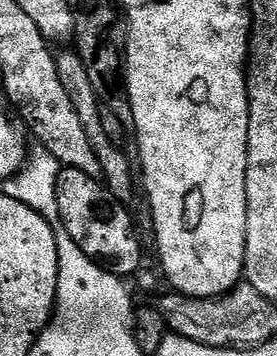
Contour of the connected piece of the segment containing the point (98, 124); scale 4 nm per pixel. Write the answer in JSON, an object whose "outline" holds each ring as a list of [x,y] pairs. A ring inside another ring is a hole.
{"outline":[[[69,48],[62,54],[56,55],[57,67],[59,68],[59,81],[63,84],[64,90],[67,92],[67,97],[70,98],[71,104],[75,104],[75,112],[79,115],[79,120],[83,124],[83,132],[87,132],[87,140],[91,140],[91,148],[95,148],[95,156],[99,156],[99,164],[101,165],[101,178],[109,191],[116,196],[120,202],[126,204],[132,203],[133,198],[133,170],[135,174],[135,166],[129,163],[129,158],[109,139],[109,130],[105,127],[105,122],[101,119],[103,115],[103,107],[99,99],[95,96],[95,88],[91,88],[91,80],[87,77],[87,68],[83,68],[83,60],[77,55],[76,49]]]}

